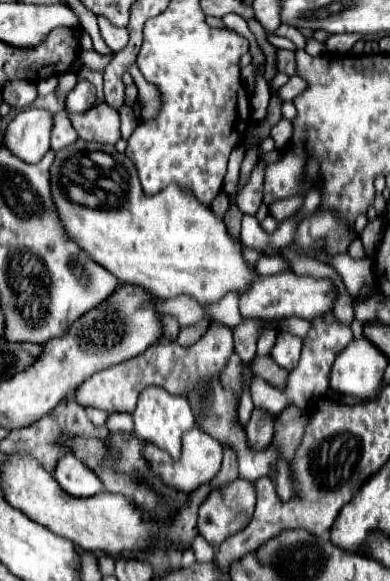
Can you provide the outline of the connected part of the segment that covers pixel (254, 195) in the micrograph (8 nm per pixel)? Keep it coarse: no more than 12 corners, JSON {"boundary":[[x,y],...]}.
{"boundary":[[255,166],[237,194],[243,214],[255,214],[263,198],[263,168]]}

